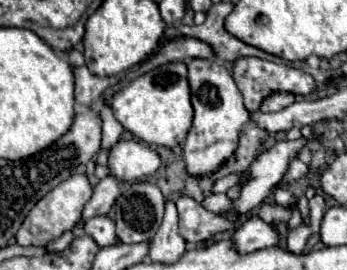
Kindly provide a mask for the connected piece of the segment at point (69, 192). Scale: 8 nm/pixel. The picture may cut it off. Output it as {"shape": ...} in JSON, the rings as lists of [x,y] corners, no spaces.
{"shape":[[[74,173],[70,179],[66,179],[58,187],[54,187],[48,195],[44,195],[32,207],[32,211],[26,215],[20,231],[16,233],[18,245],[22,245],[22,247],[30,247],[30,245],[46,247],[48,243],[56,241],[62,233],[72,231],[74,225],[76,225],[76,221],[80,221],[82,211],[84,211],[84,207],[86,207],[86,203],[88,203],[90,197],[92,197],[92,185],[90,185],[88,177]]]}

